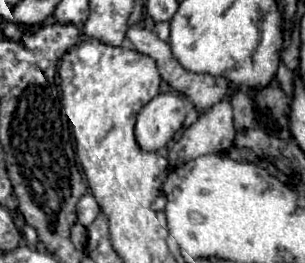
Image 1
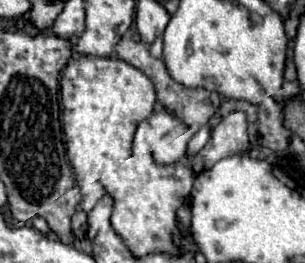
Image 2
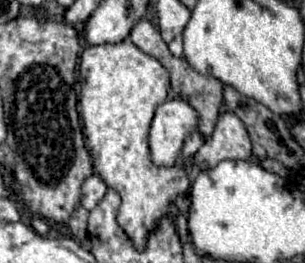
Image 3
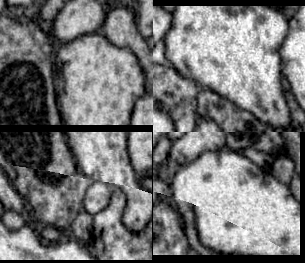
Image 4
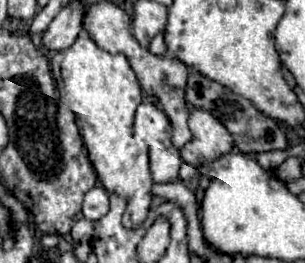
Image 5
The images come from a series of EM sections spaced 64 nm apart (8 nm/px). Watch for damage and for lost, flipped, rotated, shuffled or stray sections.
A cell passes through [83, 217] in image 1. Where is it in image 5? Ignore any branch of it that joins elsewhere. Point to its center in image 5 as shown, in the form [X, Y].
[96, 202]

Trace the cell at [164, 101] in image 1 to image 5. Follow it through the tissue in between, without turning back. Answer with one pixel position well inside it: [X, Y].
[153, 135]

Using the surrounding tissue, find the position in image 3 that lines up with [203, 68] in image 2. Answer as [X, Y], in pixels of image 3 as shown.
[218, 62]

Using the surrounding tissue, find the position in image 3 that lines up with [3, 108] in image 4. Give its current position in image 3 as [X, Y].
[21, 112]

